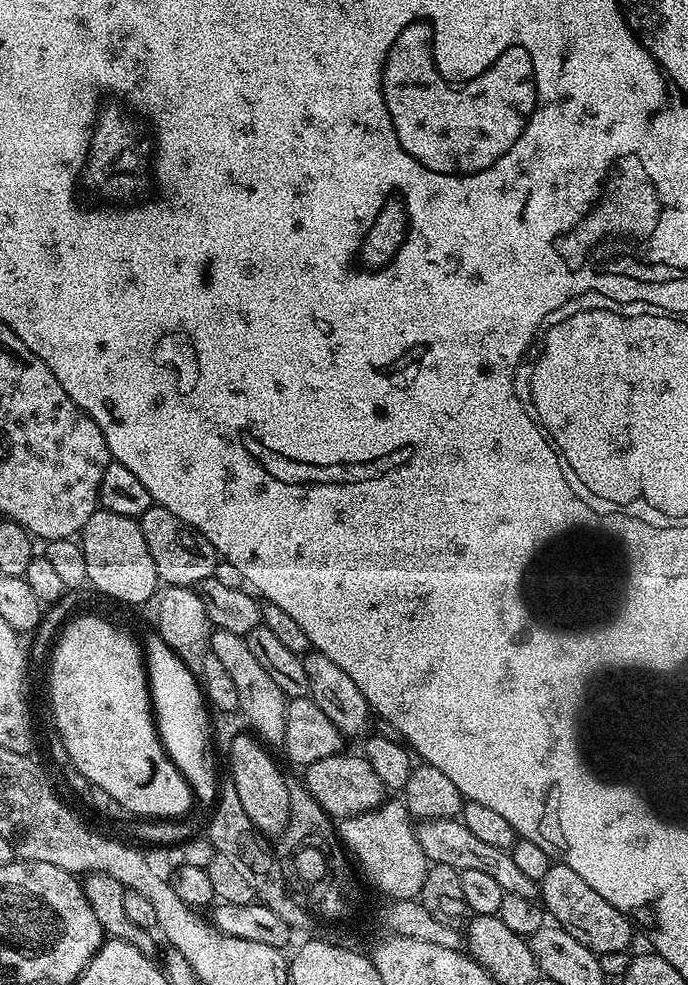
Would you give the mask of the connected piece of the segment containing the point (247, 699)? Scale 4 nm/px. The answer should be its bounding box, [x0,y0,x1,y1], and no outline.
[210,628,288,745]

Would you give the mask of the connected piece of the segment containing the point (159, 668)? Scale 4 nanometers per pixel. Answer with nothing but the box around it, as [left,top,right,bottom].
[142,635,218,805]

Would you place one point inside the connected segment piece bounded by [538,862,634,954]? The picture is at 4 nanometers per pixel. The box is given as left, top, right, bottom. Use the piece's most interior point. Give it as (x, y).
(577, 908)

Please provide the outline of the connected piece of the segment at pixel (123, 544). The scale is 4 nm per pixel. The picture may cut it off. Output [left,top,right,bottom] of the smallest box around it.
[78,510,161,606]

